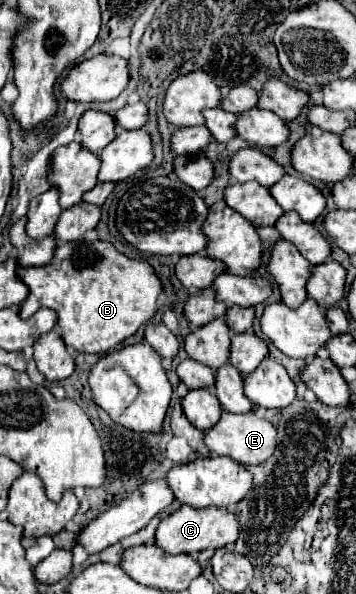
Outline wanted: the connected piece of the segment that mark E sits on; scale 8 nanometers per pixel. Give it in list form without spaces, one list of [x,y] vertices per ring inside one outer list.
[[[223,412],[221,420],[205,432],[205,444],[213,454],[219,456],[229,456],[235,462],[249,466],[249,464],[261,464],[267,458],[273,456],[275,448],[277,448],[277,430],[275,426],[265,420],[259,418],[257,414],[231,414],[231,412]]]

